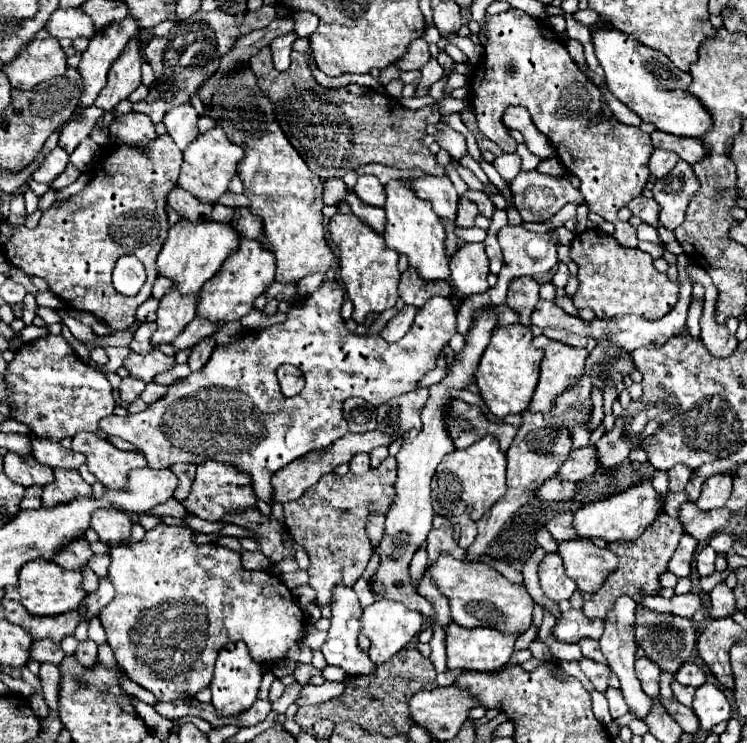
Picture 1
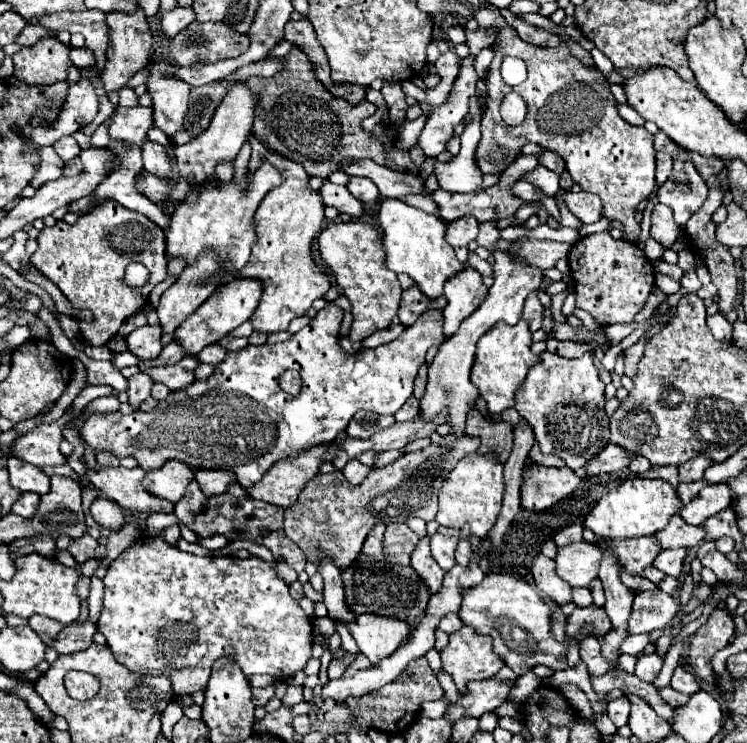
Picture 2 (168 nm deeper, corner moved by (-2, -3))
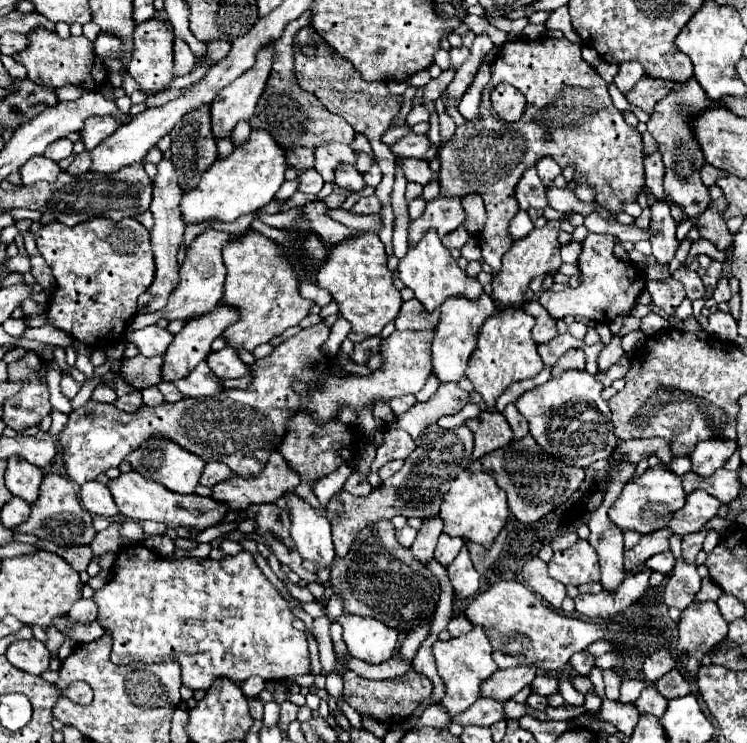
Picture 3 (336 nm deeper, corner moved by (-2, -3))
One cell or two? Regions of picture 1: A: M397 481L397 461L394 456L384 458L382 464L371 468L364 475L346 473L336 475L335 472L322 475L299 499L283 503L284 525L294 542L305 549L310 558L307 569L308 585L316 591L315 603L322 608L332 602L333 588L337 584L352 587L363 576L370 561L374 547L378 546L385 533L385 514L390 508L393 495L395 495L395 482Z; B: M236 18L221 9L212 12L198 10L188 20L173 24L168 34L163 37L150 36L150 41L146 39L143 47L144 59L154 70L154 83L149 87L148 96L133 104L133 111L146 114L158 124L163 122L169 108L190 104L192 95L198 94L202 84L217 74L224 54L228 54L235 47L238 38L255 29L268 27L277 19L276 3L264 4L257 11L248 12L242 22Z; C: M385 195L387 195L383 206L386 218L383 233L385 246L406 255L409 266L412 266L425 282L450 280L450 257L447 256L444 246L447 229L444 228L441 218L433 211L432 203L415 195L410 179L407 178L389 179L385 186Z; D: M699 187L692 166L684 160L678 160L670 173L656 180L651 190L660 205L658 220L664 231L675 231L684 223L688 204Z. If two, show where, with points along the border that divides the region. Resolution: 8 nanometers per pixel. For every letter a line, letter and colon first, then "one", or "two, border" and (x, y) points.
A: two, border (384, 514), (372, 511), (366, 516), (364, 531), (366, 538), (373, 547)
B: one
C: one
D: one

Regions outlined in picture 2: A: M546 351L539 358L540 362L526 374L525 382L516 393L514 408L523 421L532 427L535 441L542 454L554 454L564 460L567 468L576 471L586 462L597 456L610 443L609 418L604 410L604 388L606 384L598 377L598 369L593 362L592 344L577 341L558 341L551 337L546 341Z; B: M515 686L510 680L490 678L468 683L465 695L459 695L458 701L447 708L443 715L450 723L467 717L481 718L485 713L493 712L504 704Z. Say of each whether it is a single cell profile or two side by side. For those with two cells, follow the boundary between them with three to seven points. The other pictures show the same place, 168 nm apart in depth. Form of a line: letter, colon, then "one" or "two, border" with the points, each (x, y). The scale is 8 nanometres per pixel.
A: two, border (546, 351), (571, 358), (579, 357), (586, 351), (591, 352)
B: one

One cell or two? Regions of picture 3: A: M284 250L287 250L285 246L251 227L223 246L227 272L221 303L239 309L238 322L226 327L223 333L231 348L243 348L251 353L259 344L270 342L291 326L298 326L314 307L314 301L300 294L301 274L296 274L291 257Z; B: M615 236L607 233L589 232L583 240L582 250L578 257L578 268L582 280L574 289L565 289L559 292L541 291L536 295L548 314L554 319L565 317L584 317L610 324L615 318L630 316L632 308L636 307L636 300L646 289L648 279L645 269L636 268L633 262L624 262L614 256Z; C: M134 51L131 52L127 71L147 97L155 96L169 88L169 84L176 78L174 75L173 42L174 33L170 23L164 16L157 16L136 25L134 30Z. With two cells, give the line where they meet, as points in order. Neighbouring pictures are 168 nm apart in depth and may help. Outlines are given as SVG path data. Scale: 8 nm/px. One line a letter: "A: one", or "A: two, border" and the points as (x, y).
A: one
B: one
C: one

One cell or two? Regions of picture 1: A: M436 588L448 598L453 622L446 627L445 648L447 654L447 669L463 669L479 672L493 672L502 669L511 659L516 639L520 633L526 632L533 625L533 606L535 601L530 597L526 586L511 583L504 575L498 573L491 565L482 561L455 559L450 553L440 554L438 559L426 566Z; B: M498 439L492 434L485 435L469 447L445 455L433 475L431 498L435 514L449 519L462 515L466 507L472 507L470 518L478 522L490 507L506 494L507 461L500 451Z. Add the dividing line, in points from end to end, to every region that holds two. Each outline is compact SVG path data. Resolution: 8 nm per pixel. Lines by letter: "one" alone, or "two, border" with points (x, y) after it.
A: two, border (452, 622), (468, 628), (487, 626), (506, 634), (519, 633)
B: one

